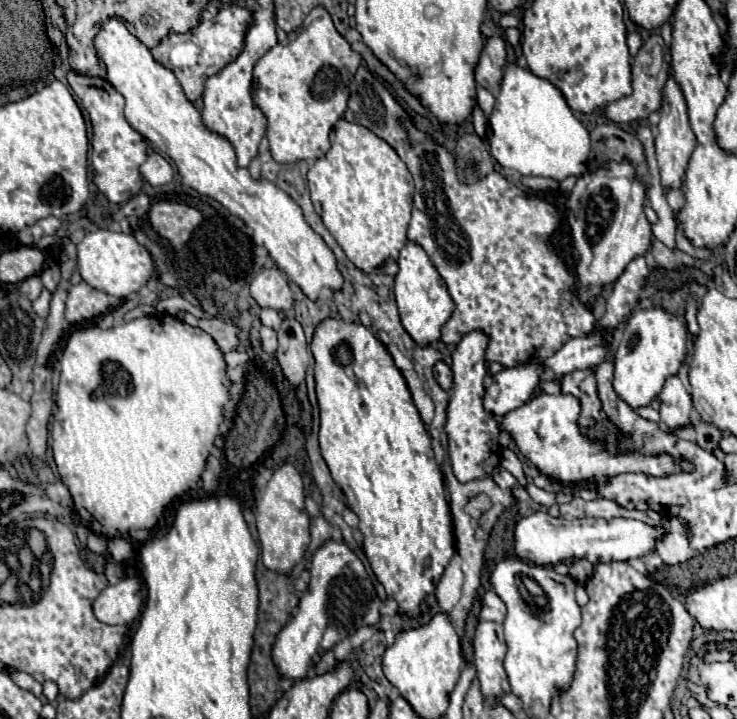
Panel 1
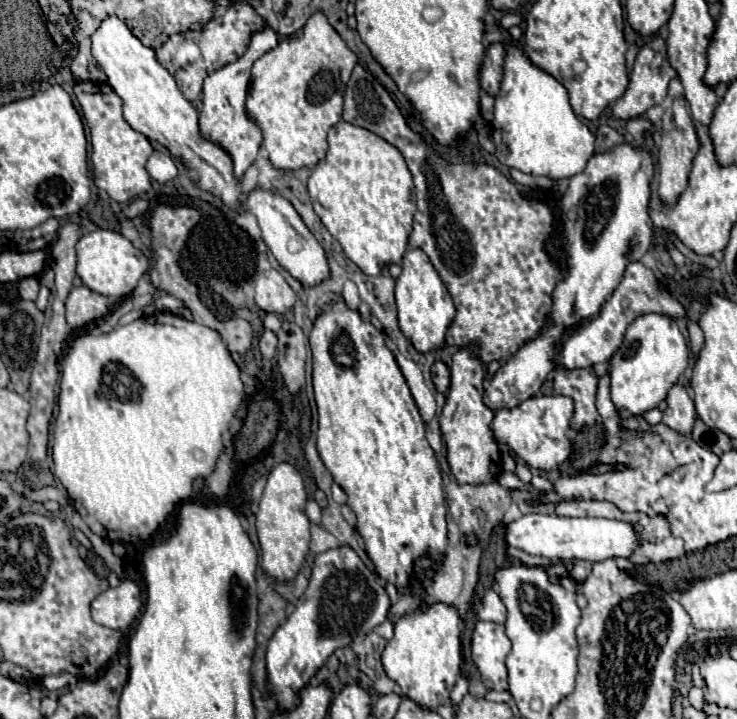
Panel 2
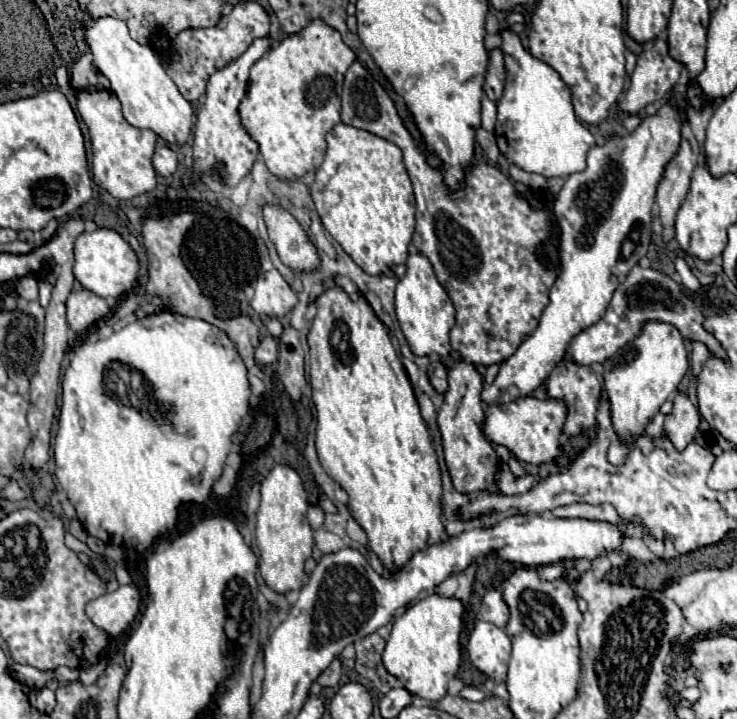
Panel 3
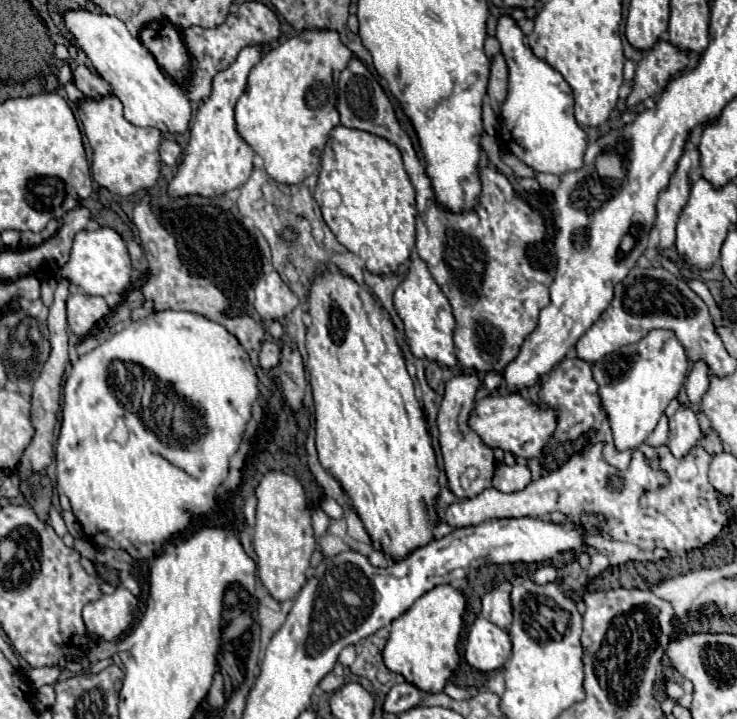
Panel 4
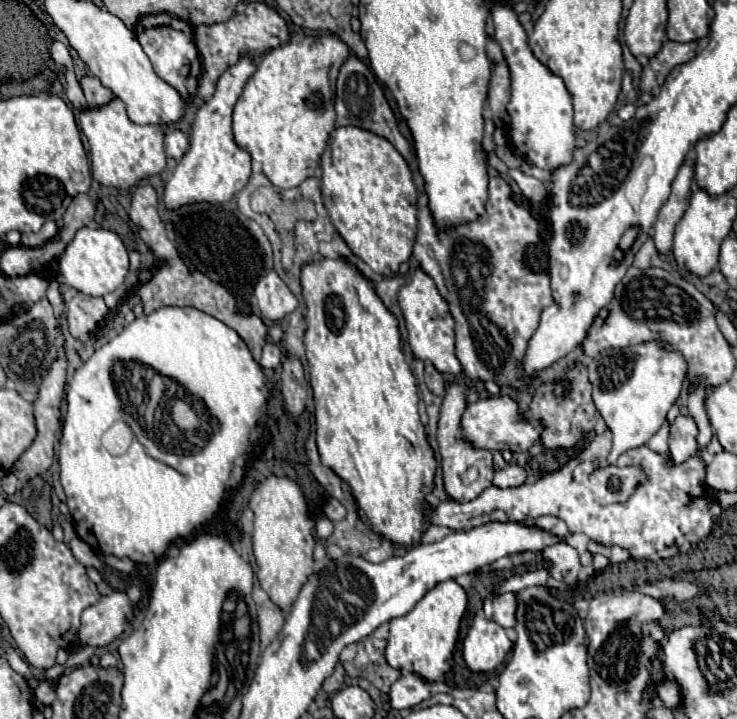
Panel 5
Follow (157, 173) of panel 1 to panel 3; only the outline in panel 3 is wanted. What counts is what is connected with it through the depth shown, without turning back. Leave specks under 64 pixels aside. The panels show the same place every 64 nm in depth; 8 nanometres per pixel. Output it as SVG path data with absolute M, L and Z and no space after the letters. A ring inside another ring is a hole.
M164 144L164 146L156 148L156 154L154 154L154 168L156 168L156 172L158 172L160 176L170 176L170 174L174 174L176 164L178 164L176 152L174 152L170 146Z

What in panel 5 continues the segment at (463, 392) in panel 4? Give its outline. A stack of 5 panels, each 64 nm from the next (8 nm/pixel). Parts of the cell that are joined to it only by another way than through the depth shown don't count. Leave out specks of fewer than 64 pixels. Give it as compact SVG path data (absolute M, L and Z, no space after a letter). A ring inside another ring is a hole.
M452 384L446 388L446 396L444 396L444 404L442 404L442 412L440 412L440 420L438 420L438 448L440 448L440 456L442 456L442 478L444 478L444 492L448 494L448 498L456 500L456 502L470 502L474 500L484 488L492 486L492 452L490 450L480 450L480 448L472 448L472 444L462 440L462 432L460 432L460 416L466 408L466 388L462 384ZM468 468L478 468L478 478L474 482L464 482L466 470Z

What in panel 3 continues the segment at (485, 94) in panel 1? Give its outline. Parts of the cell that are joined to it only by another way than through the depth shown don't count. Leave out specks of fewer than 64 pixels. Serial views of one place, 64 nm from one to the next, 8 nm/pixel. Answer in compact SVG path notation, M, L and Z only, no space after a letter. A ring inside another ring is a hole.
M484 96L482 98L482 128L486 132L494 132L494 124L496 124L496 104Z

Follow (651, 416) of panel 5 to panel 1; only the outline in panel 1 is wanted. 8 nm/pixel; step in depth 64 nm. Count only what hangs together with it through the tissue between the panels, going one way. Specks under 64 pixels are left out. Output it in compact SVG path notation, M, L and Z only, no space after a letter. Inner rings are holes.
M664 308L638 310L622 332L622 342L614 354L614 392L632 410L648 406L664 388L670 376L676 376L686 360L686 328Z

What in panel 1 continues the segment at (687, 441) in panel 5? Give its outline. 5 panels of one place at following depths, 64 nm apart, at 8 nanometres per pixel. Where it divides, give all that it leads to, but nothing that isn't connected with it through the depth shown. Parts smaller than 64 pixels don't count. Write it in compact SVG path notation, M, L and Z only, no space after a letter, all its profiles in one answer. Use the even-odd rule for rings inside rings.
M678 376L666 380L664 390L660 392L660 418L668 428L684 428L690 424L692 398Z

